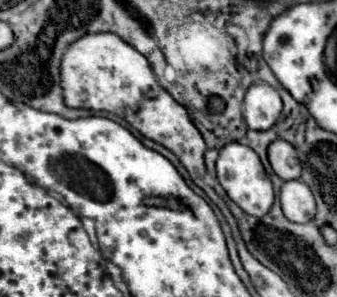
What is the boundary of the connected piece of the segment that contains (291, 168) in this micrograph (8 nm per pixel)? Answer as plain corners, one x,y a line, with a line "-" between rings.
276,138
268,146
268,160
270,160
272,170
282,180
300,178
300,160
296,156
296,148
290,142
286,142
282,138

